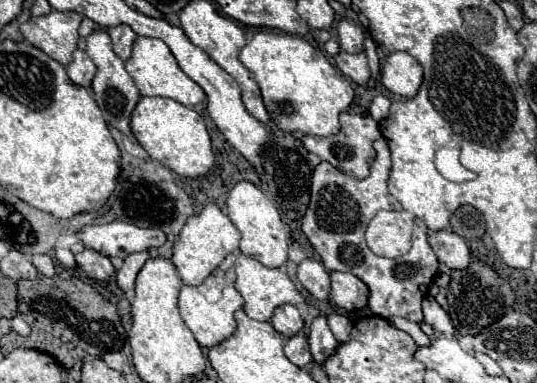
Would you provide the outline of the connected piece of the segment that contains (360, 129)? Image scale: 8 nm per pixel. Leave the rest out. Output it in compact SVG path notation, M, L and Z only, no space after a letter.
M341 113L339 115L341 121L341 131L337 135L329 135L329 137L315 137L315 135L305 135L301 139L303 147L309 153L319 155L323 161L329 161L331 165L335 165L337 169L341 169L347 175L353 175L357 179L363 179L369 175L369 165L375 159L375 149L373 149L373 141L377 137L381 137L379 133L379 125L377 121L373 121L369 115L351 115L351 113Z

